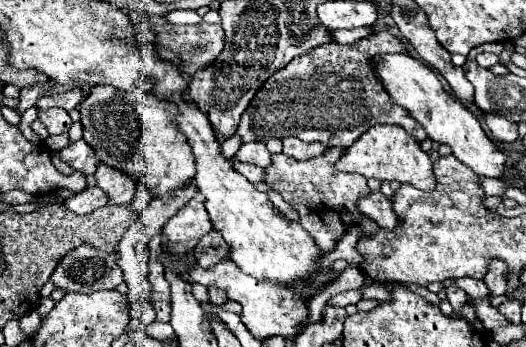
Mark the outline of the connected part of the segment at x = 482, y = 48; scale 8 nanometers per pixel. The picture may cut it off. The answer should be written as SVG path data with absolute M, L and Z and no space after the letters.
M485 43L473 48L467 56L467 61L476 59L477 55L483 52L490 52L500 55L503 50L504 47L502 43Z

